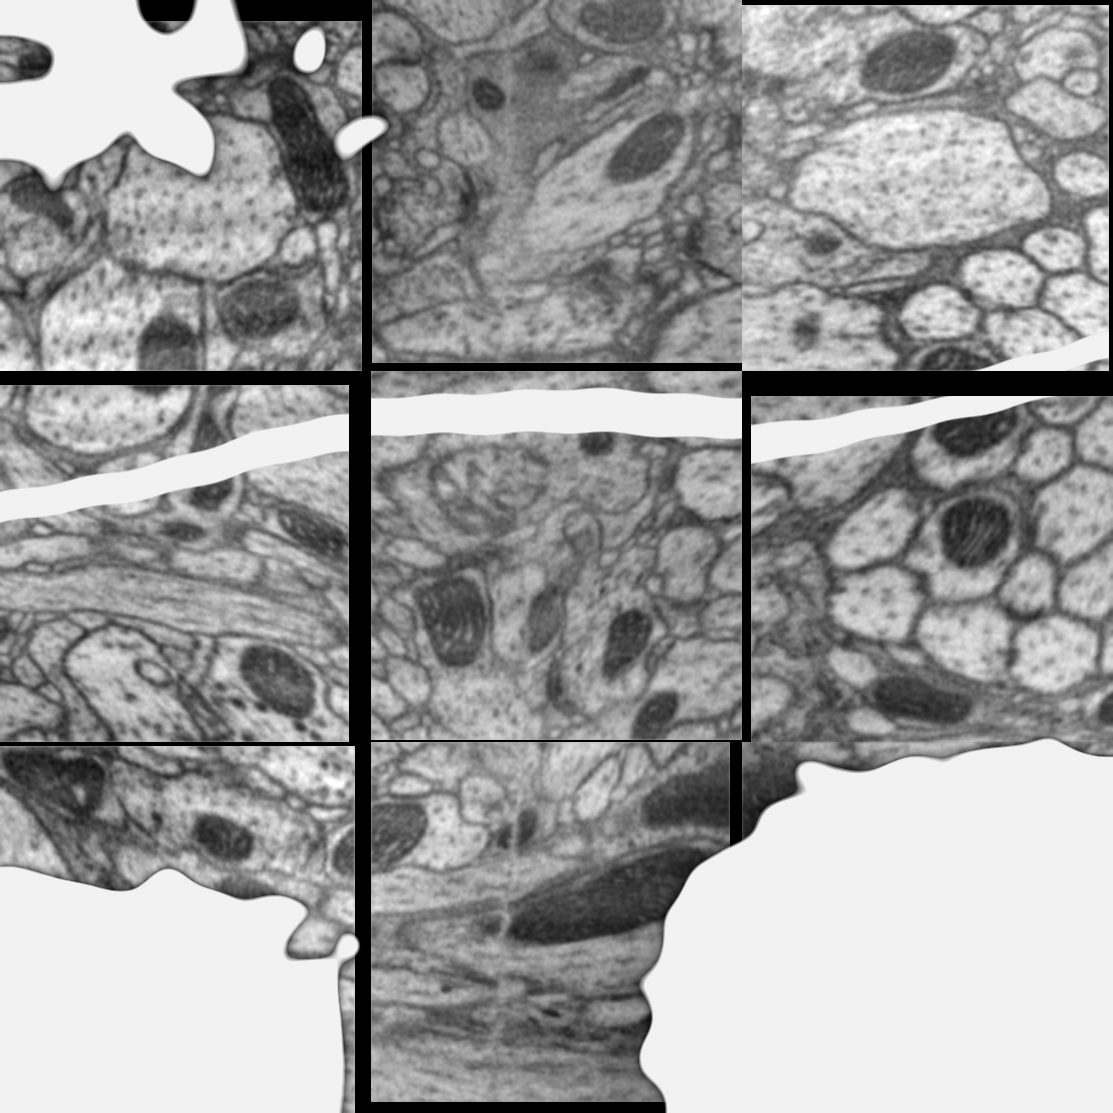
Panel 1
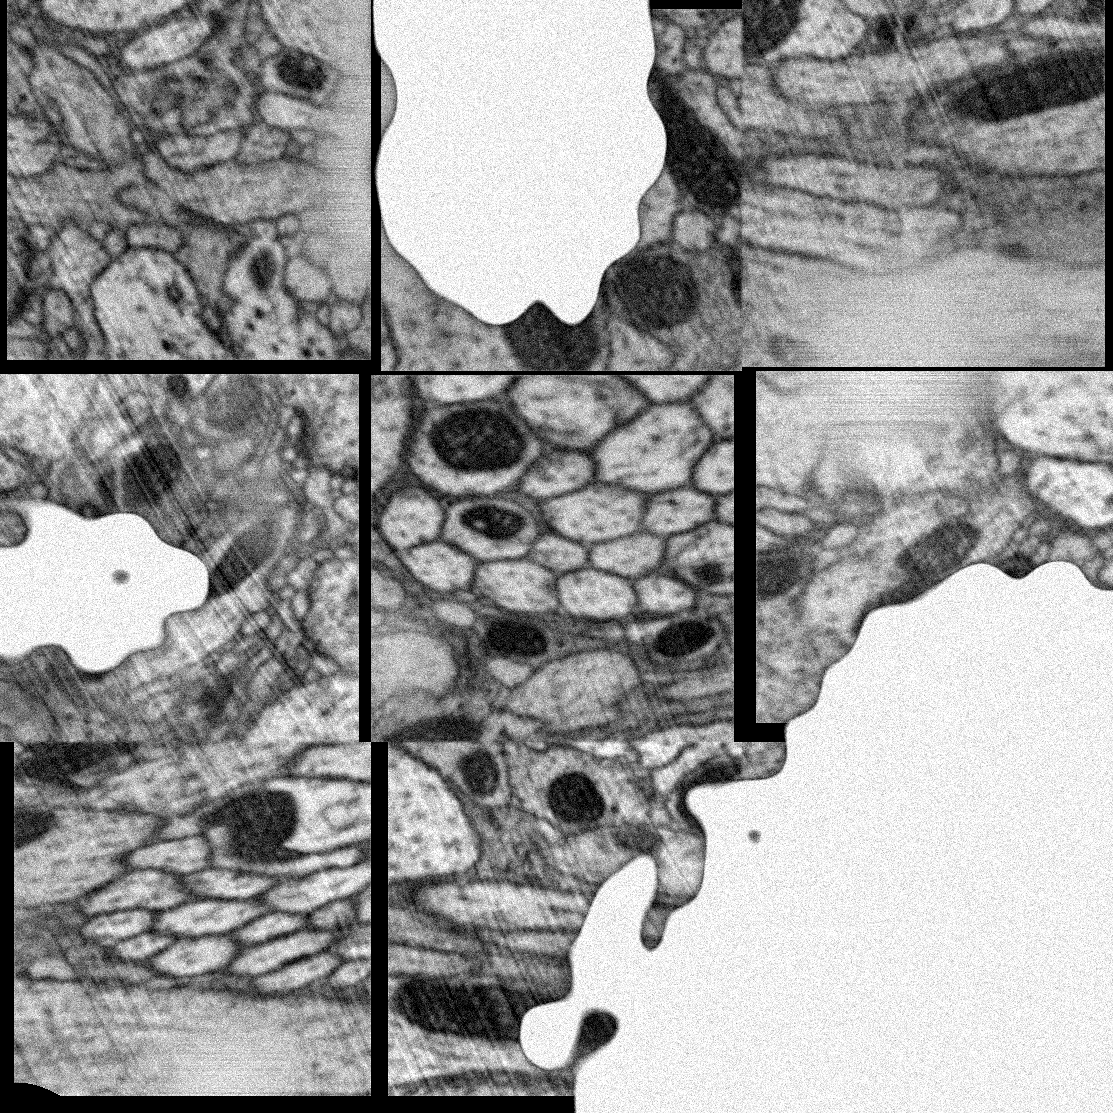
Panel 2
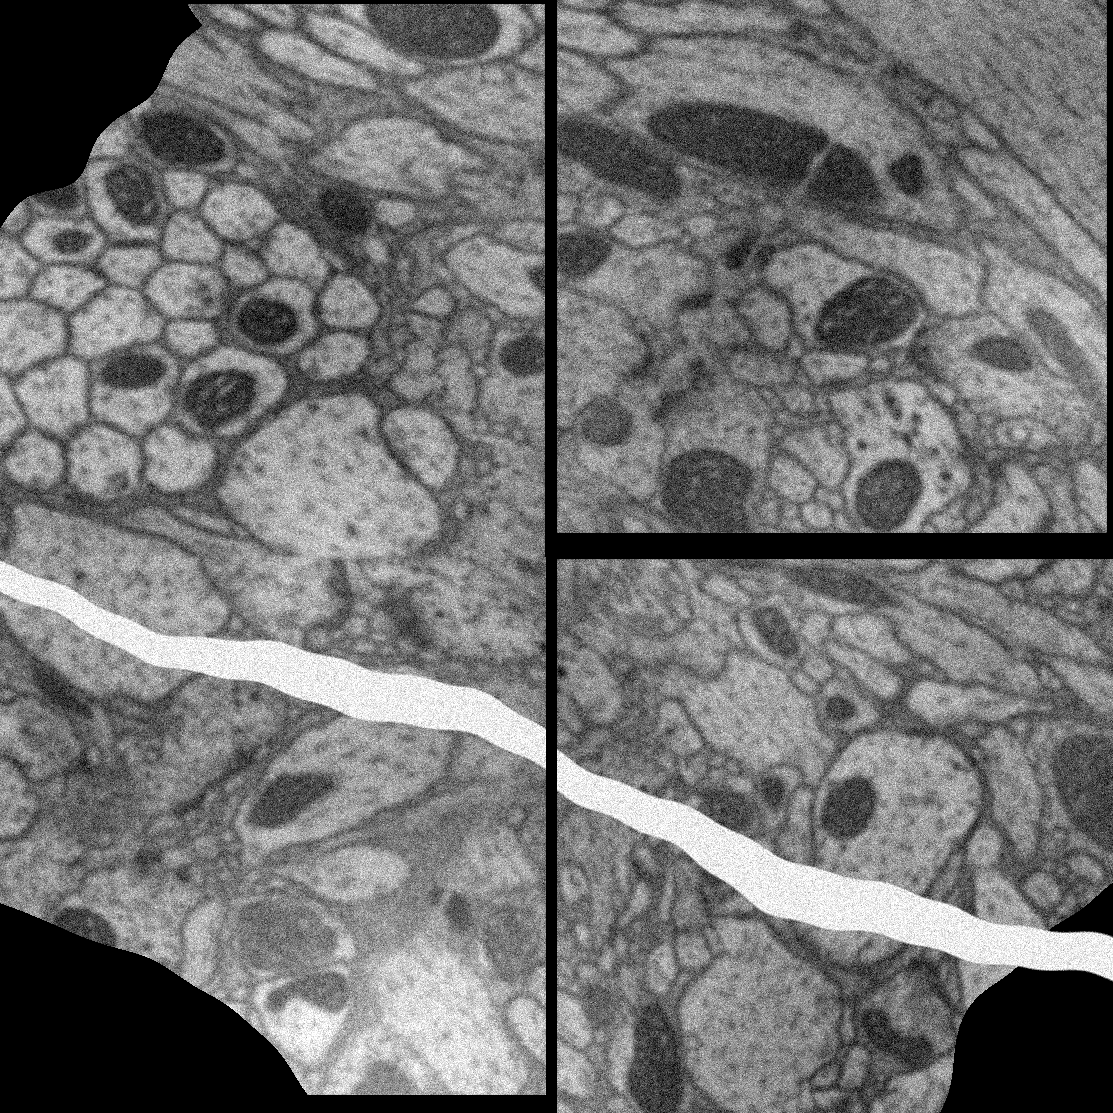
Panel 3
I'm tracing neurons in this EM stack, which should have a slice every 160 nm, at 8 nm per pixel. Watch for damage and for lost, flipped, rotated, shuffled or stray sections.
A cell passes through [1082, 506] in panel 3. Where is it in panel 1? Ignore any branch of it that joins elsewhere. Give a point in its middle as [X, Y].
[7, 707]

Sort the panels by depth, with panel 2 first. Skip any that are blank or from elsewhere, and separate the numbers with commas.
2, 1, 3

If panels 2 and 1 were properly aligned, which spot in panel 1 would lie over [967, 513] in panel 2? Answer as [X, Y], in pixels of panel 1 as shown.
[591, 523]

